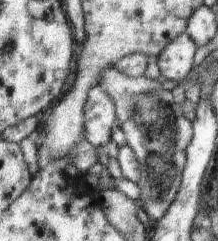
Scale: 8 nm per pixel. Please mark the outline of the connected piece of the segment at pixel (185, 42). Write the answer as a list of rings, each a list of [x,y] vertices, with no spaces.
[[[188,32],[169,43],[160,59],[158,59],[162,68],[163,79],[184,83],[186,77],[190,75],[192,67],[194,67],[198,47],[199,45]]]

